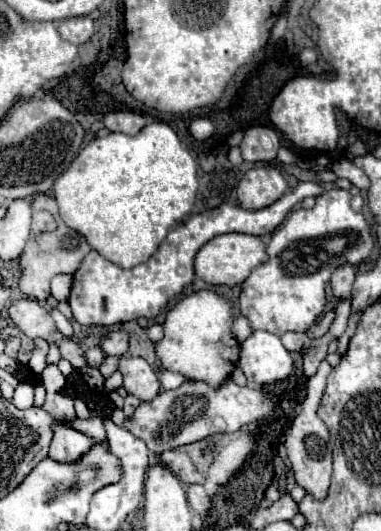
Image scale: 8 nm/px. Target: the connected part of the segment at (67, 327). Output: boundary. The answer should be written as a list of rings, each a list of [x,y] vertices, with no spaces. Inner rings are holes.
[[[51,309],[51,315],[53,315],[53,319],[55,319],[55,323],[57,323],[57,329],[61,331],[61,335],[65,335],[67,339],[71,339],[71,335],[73,335],[71,323],[59,313],[59,309]]]

